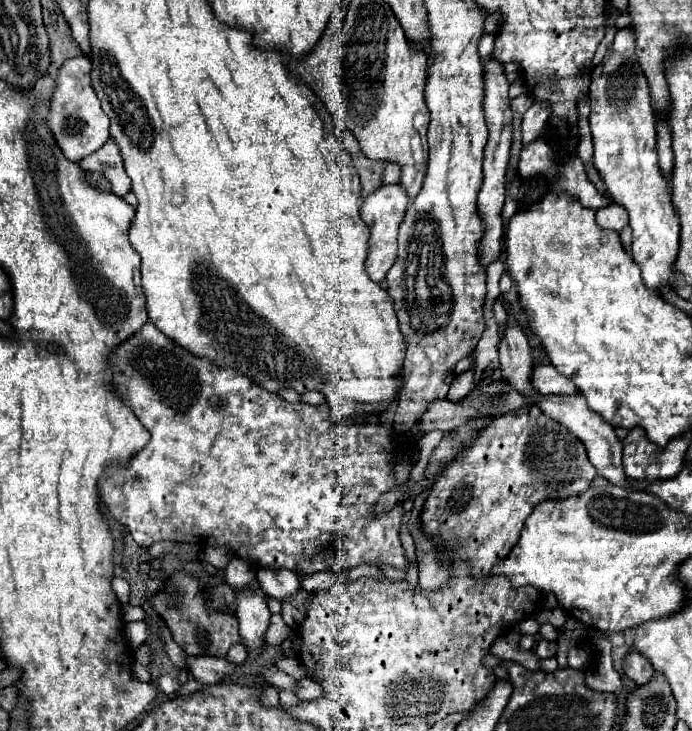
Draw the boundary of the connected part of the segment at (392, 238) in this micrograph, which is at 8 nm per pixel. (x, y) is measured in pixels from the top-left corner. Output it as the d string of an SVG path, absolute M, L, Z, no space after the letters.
M398 184L392 186L380 186L374 190L362 204L362 220L370 226L370 252L366 258L366 272L374 282L382 282L396 262L396 238L398 238L398 228L402 224L402 218L408 208L408 196L402 192Z

